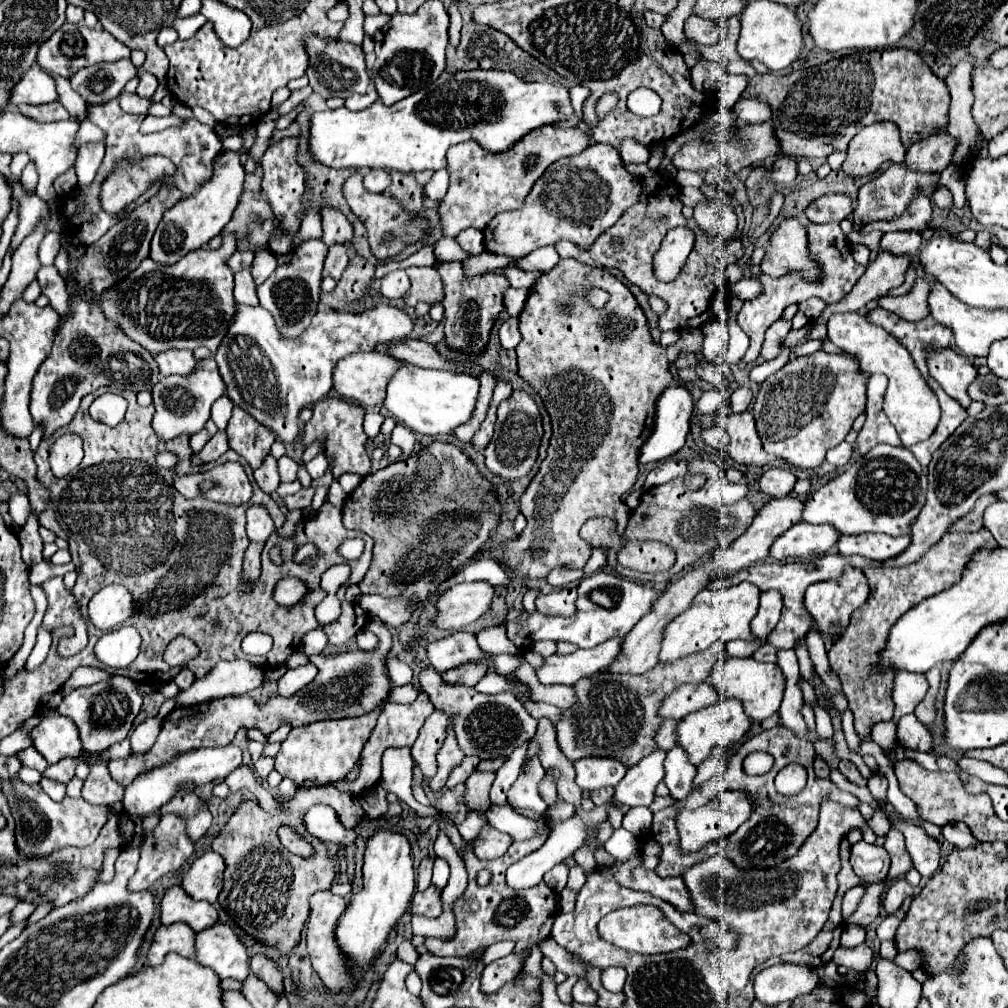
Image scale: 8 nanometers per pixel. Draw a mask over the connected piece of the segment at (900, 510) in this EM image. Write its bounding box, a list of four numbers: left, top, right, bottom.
[803,444,927,536]

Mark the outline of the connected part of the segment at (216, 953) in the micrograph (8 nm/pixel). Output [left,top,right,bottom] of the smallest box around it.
[195,922,249,980]

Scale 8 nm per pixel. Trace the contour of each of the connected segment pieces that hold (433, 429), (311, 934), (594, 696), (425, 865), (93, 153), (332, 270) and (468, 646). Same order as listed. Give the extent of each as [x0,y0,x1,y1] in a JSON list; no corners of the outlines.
[[383,364,479,436],[307,890,353,992],[555,642,725,766],[417,860,433,892],[75,142,105,186],[323,248,349,282],[427,632,489,674]]

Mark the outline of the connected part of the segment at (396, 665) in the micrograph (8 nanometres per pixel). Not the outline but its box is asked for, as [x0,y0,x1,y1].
[387,658,413,686]

